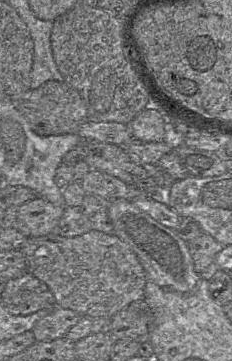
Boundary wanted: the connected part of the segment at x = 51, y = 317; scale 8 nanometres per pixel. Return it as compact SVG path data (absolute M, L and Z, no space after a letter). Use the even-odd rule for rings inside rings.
M56 306L34 325L32 331L35 340L52 341L63 338L81 317L73 310Z

